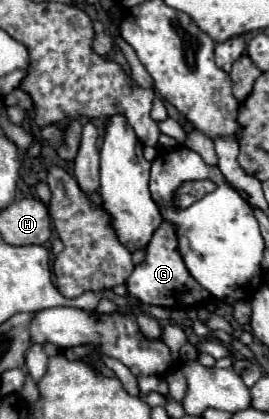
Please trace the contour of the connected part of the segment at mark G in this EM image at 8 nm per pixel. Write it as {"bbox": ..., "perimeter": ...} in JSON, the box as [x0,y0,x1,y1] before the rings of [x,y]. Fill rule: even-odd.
{"bbox":[127,221,211,309],"perimeter":[[[163,221],[159,225],[159,229],[153,233],[153,239],[149,241],[149,245],[145,249],[145,259],[129,275],[127,287],[129,287],[131,297],[135,297],[143,303],[149,303],[149,305],[159,305],[159,307],[169,307],[169,309],[199,307],[199,305],[207,305],[211,299],[209,291],[203,289],[187,271],[187,267],[179,255],[175,225],[169,221]]]}

